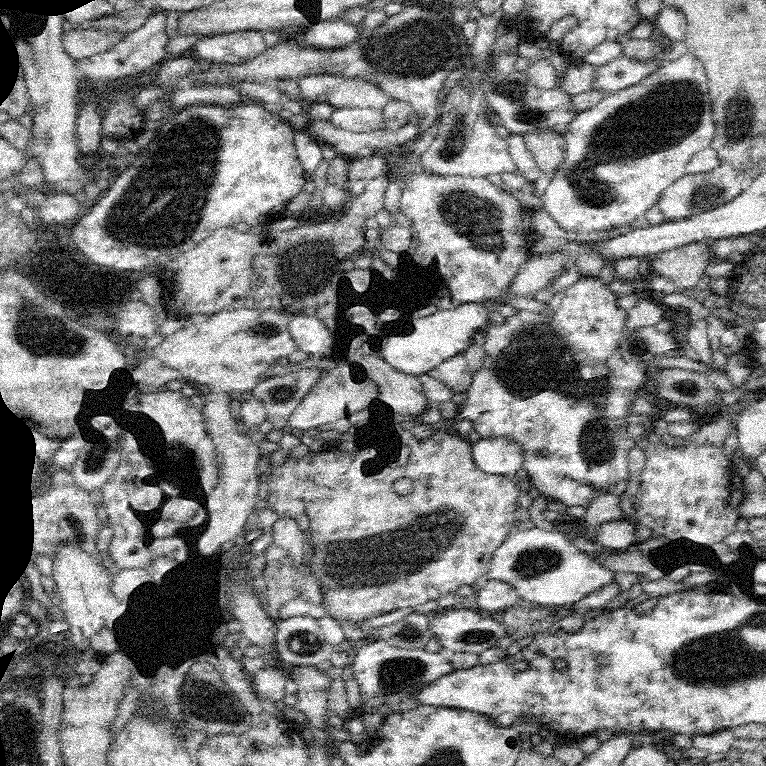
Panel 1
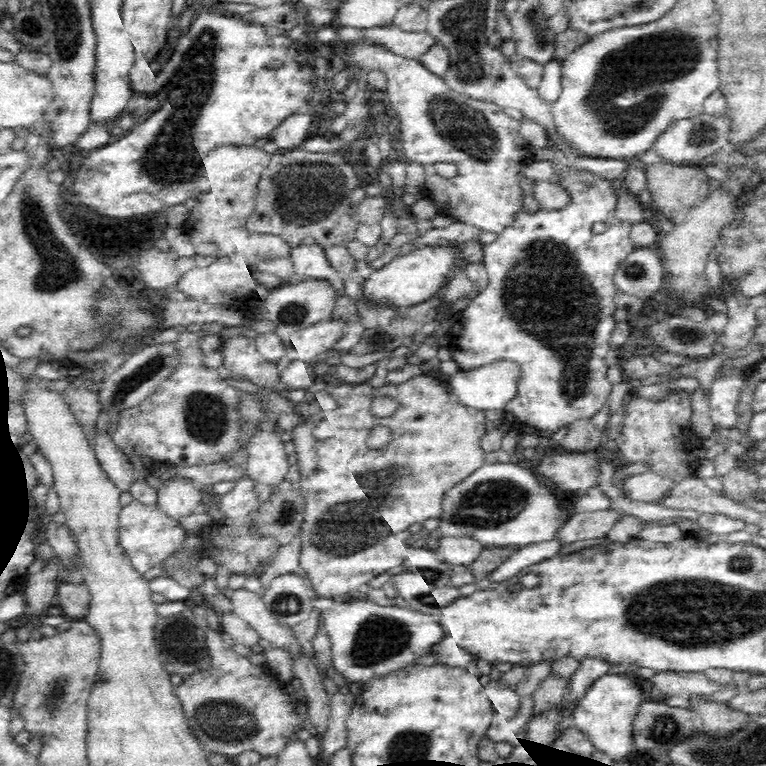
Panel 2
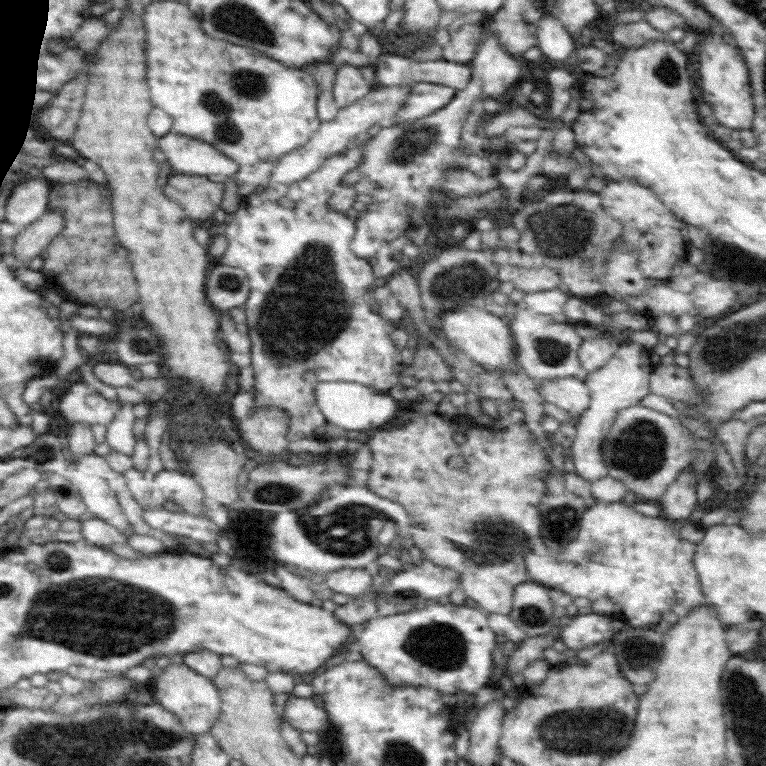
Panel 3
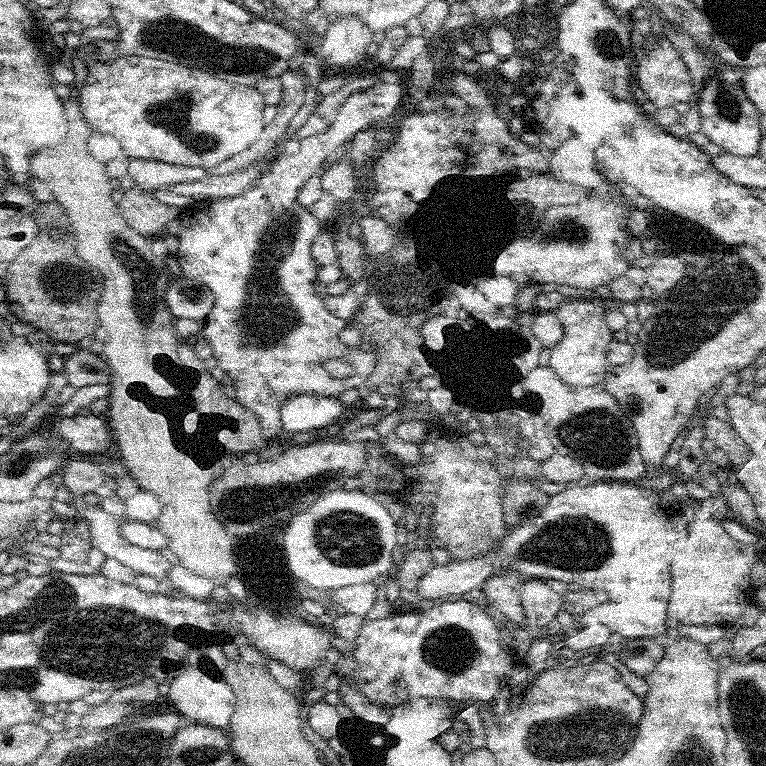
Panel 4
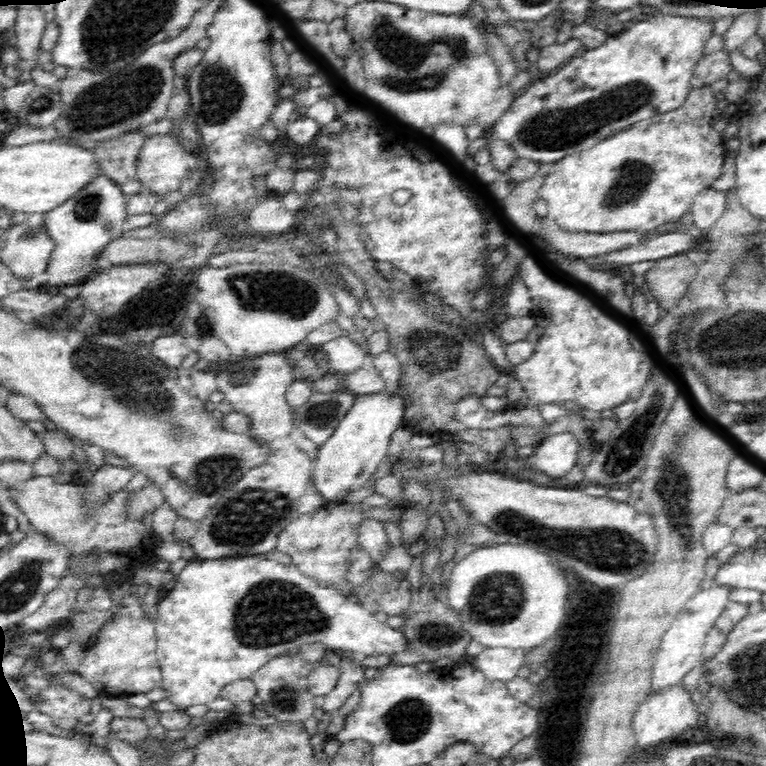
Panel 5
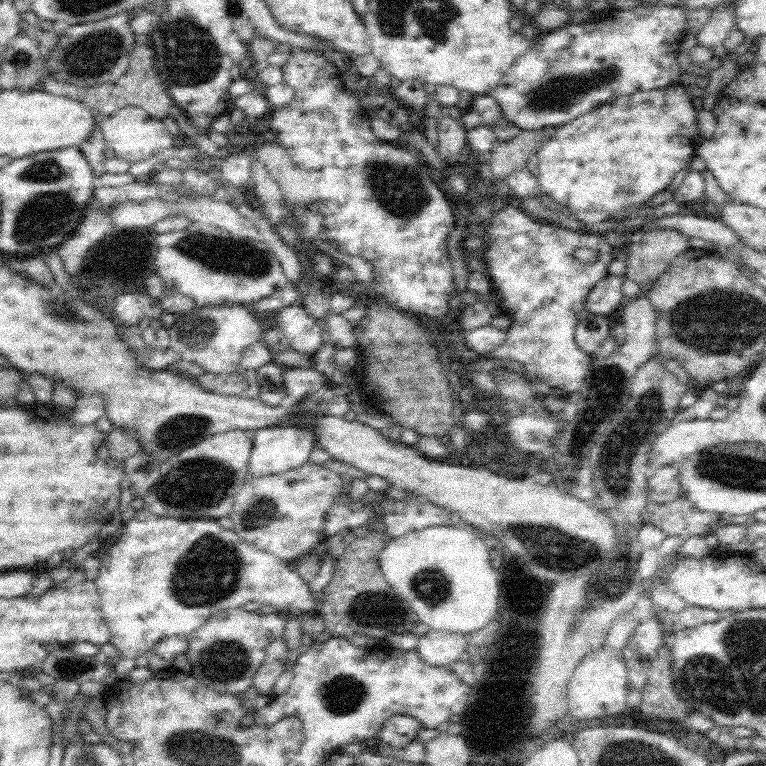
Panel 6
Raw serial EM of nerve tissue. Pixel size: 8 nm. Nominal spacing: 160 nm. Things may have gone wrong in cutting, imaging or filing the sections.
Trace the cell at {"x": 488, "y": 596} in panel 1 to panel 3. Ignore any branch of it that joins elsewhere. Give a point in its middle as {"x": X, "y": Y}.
{"x": 355, "y": 583}

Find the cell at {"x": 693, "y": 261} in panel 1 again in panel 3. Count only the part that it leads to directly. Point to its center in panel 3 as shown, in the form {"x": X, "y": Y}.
{"x": 197, "y": 196}

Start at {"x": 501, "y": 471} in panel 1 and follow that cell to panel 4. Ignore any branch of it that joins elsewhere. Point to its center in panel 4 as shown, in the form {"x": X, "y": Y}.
{"x": 300, "y": 413}

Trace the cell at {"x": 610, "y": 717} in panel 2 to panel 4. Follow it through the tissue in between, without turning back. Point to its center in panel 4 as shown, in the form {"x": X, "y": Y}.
{"x": 202, "y": 697}

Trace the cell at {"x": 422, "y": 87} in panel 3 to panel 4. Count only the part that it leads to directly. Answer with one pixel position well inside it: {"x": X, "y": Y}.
{"x": 268, "y": 330}

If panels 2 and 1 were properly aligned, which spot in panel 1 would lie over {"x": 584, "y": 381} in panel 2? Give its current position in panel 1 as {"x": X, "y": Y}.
{"x": 611, "y": 440}

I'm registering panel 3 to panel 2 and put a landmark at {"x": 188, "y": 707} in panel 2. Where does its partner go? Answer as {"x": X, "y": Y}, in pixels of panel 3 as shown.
{"x": 621, "y": 725}

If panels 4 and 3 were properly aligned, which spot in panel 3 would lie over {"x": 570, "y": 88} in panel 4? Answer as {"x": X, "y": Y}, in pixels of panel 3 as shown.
{"x": 628, "y": 105}

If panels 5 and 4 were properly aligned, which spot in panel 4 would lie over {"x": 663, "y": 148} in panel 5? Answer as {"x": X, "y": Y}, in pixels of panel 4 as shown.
{"x": 142, "y": 90}

